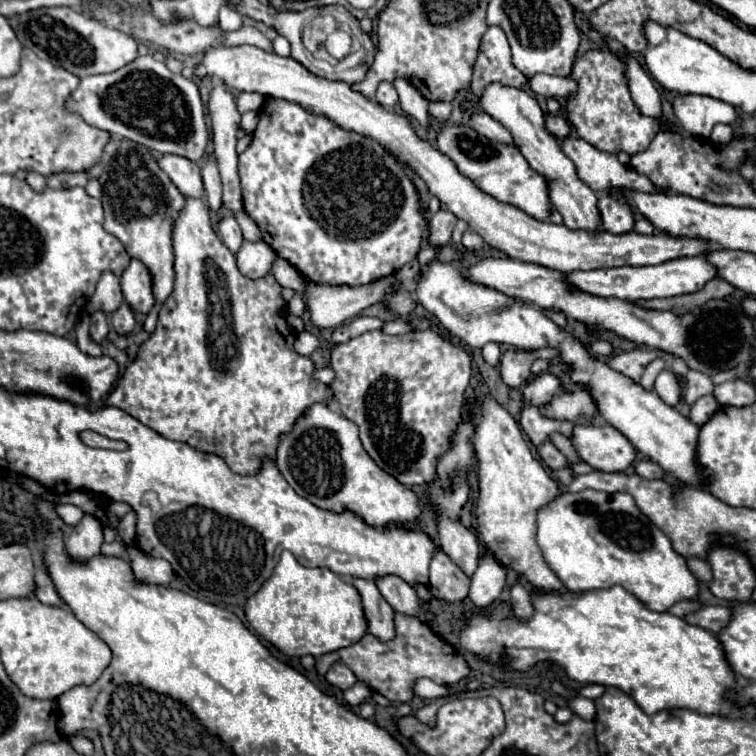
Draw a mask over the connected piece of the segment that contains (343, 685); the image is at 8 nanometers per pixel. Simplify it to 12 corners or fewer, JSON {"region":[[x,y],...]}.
{"region":[[335,663],[327,681],[341,691],[357,681],[347,665]]}

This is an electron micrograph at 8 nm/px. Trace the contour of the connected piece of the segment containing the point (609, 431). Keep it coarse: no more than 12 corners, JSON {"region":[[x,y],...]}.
{"region":[[575,425],[571,443],[597,471],[625,471],[635,447],[611,425]]}

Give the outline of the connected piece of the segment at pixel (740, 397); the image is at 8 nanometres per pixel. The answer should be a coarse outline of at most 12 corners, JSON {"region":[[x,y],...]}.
{"region":[[731,379],[711,393],[721,407],[755,403],[749,381]]}

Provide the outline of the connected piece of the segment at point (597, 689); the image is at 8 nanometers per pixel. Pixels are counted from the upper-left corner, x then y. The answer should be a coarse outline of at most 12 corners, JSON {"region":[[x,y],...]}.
{"region":[[583,685],[579,695],[597,699],[605,693],[605,685]]}

